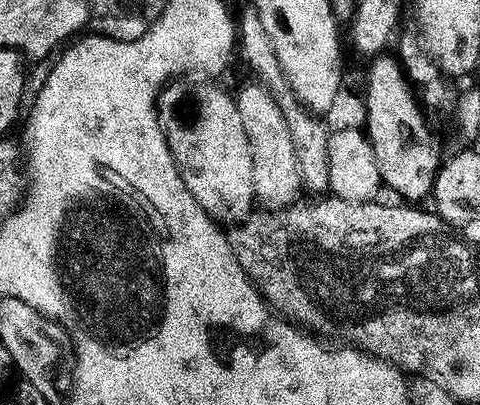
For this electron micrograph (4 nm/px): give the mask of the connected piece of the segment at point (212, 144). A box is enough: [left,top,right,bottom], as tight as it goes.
[159,75,255,223]

